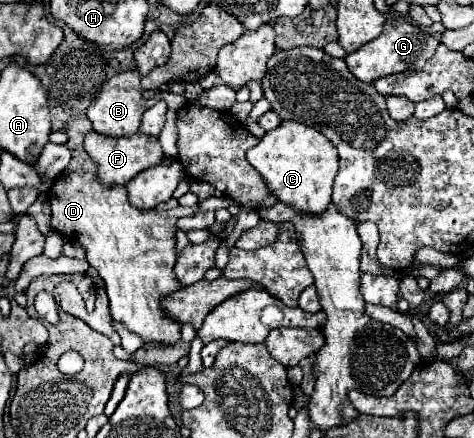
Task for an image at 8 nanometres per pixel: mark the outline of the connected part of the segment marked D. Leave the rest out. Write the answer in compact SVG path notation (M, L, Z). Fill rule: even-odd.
M79 116L75 120L71 120L69 126L65 128L65 132L69 134L69 142L65 146L73 152L73 160L71 160L69 168L59 174L51 192L47 194L47 200L51 204L51 228L57 230L59 234L67 236L69 242L77 242L87 250L89 264L99 270L99 274L105 282L105 290L107 290L107 296L109 296L109 306L111 306L113 320L121 322L129 332L135 332L137 336L141 336L143 342L163 344L163 346L177 344L181 340L181 324L177 320L173 320L161 308L163 298L167 298L169 294L183 288L181 282L173 274L173 266L175 266L175 258L177 258L177 252L175 252L175 242L177 242L175 240L175 222L177 222L179 216L189 216L198 209L217 210L238 204L226 196L212 196L203 200L202 203L199 202L197 206L177 206L175 210L167 210L167 212L155 212L155 210L149 212L149 210L133 208L127 200L127 190L123 186L103 188L101 182L97 182L93 160L89 158L89 154L85 154L85 148L83 148L83 138L91 130L93 128L91 128L91 122L89 122L87 116Z

